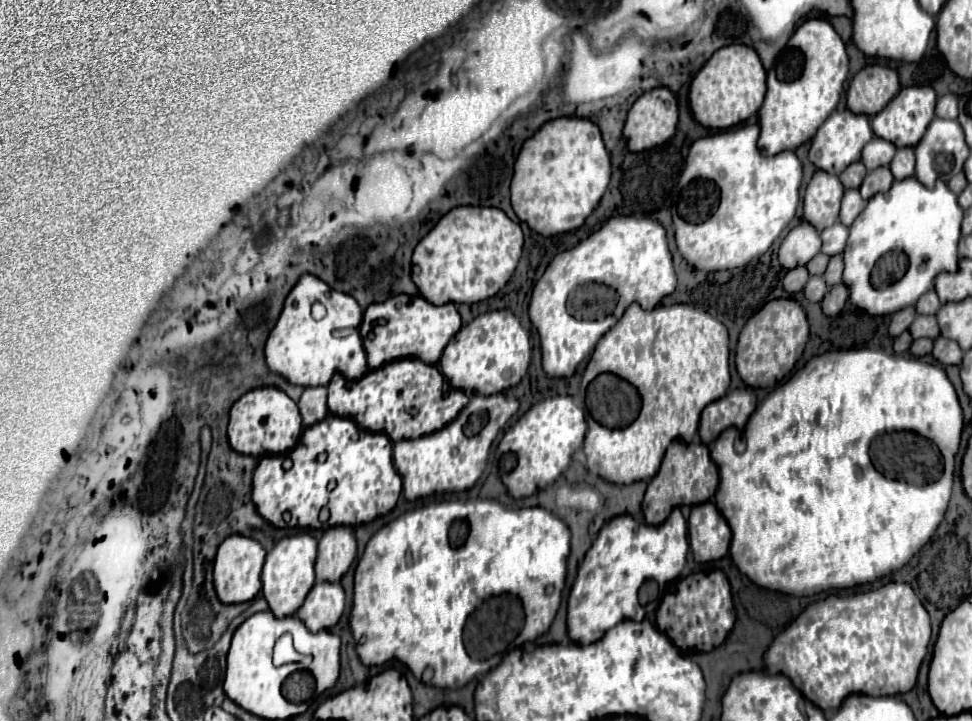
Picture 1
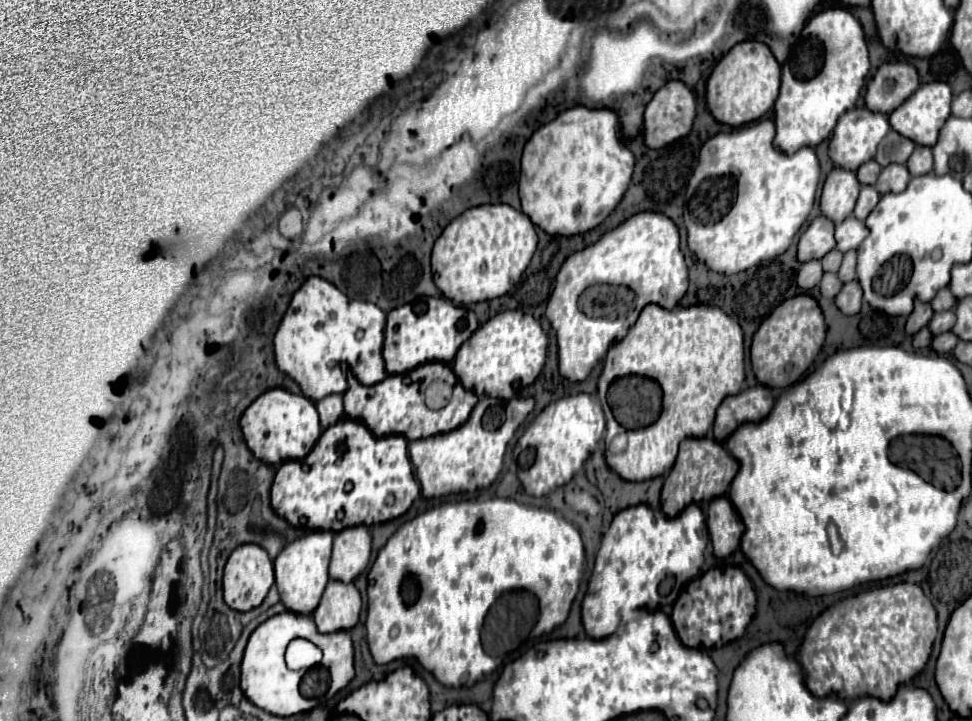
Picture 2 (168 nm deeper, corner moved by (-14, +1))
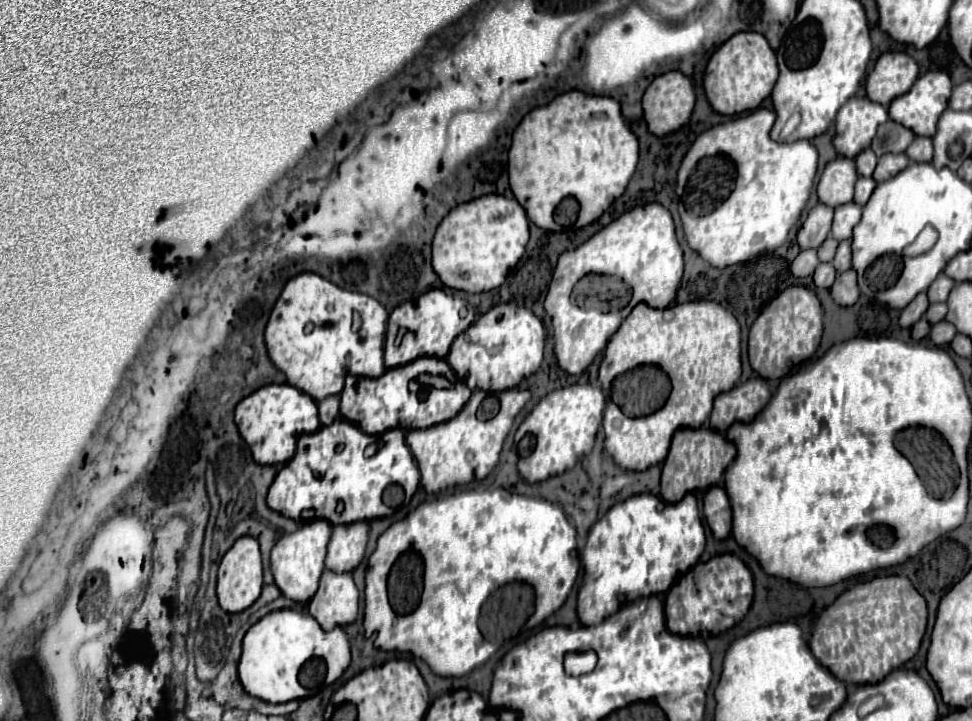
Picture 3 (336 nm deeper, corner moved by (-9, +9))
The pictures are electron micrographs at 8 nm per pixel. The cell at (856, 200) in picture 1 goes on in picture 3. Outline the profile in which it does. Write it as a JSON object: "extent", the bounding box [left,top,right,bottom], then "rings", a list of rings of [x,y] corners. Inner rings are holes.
{"extent":[854,176,876,206],"rings":[[[860,176],[860,178],[858,178],[858,182],[856,182],[854,202],[856,202],[856,204],[860,204],[860,206],[864,206],[864,204],[868,202],[868,198],[872,196],[874,188],[876,188],[876,182],[874,182],[872,178],[864,178],[864,176]]]}

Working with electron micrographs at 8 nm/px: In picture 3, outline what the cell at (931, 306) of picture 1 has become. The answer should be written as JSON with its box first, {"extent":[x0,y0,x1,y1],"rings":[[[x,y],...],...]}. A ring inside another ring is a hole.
{"extent":[928,272,954,302],"rings":[[[942,272],[942,274],[934,280],[934,284],[930,284],[930,288],[928,288],[928,298],[930,298],[930,302],[946,302],[952,286],[954,286],[954,280],[948,278],[948,276]]]}

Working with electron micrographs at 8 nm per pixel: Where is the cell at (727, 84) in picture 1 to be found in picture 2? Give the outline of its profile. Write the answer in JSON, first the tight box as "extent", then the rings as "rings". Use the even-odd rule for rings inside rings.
{"extent":[707,42,779,126],"rings":[[[741,42],[733,46],[713,68],[707,80],[707,106],[717,122],[743,126],[761,118],[773,108],[779,94],[779,62],[761,42]]]}

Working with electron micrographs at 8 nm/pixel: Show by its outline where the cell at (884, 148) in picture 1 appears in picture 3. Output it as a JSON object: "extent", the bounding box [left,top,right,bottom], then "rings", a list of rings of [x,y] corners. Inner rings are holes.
{"extent":[872,120,914,156],"rings":[[[888,120],[878,128],[878,134],[872,140],[872,150],[876,156],[882,156],[886,152],[904,152],[912,140],[914,132],[894,120]]]}

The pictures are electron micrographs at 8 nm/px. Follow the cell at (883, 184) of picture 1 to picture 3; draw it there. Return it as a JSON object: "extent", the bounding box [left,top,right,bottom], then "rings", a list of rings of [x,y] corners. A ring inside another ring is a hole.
{"extent":[874,154,908,182],"rings":[[[886,154],[878,160],[878,166],[874,170],[874,180],[876,182],[884,182],[892,176],[896,176],[898,172],[902,172],[908,166],[908,158],[904,154]]]}

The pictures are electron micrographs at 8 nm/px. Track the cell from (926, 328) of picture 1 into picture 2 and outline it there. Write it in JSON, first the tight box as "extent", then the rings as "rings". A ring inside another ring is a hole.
{"extent":[929,310,955,336],"rings":[[[953,310],[937,312],[937,314],[933,314],[933,318],[929,322],[929,330],[931,330],[933,336],[937,336],[937,334],[943,334],[943,332],[949,332],[953,328],[953,324],[955,324]]]}

